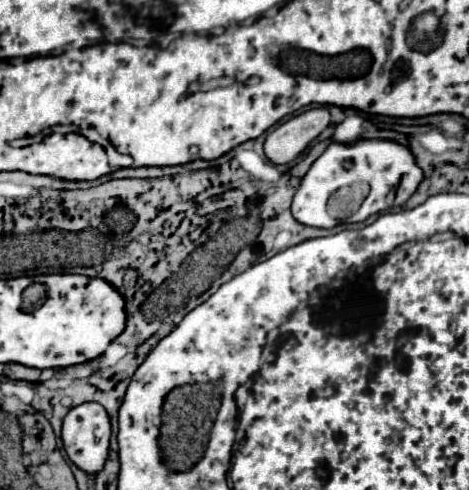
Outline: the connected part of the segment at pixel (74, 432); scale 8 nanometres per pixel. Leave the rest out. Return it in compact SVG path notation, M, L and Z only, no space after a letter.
M83 403L79 407L73 407L65 419L63 419L63 447L69 455L69 459L87 473L99 473L103 469L107 451L109 451L109 439L111 439L111 423L107 411L99 403Z

